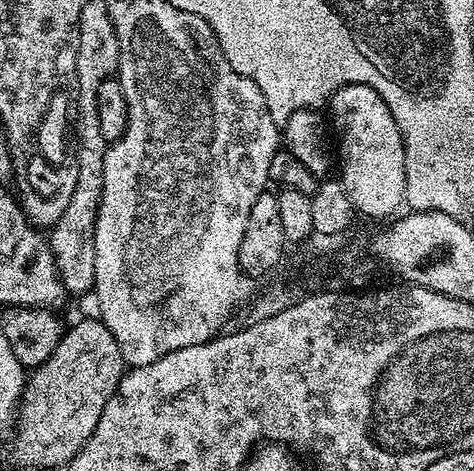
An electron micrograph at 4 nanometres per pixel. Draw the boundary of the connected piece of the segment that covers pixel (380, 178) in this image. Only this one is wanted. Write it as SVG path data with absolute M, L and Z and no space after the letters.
M345 85L344 87L337 89L335 93L330 96L328 108L330 108L331 117L329 117L329 120L332 122L332 125L332 120L334 120L334 125L336 128L338 128L338 137L336 133L336 157L337 160L338 157L340 160L342 160L342 174L340 174L340 180L342 186L344 187L344 191L348 191L348 199L352 199L355 214L362 216L363 213L363 215L366 217L386 217L385 219L393 218L395 214L399 212L397 209L400 207L403 208L406 200L406 180L404 179L404 143L402 142L402 131L399 129L396 122L389 119L383 119L383 121L374 121L374 109L379 109L379 111L382 111L386 108L384 99L377 96L373 89L367 89L365 87L359 87L356 85Z

